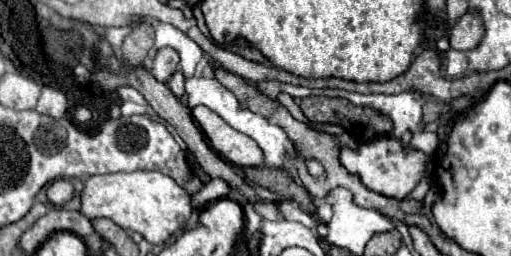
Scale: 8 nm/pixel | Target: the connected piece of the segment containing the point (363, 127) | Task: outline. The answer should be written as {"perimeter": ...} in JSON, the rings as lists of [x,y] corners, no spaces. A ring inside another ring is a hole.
{"perimeter":[[[309,96],[301,100],[301,110],[311,122],[321,124],[323,114],[323,122],[329,120],[341,124],[347,130],[347,134],[357,142],[371,142],[379,136],[393,134],[393,124],[389,116],[379,114],[371,108],[359,108],[345,98]]]}

